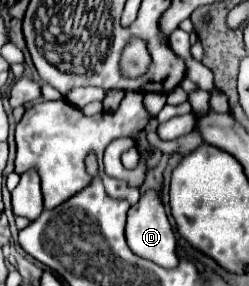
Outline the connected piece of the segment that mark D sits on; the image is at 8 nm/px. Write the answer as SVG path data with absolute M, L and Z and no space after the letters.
M148 190L146 194L142 194L138 204L128 210L126 242L128 242L130 250L134 254L138 254L140 258L146 258L162 268L176 268L178 266L180 256L178 256L178 246L176 246L176 234L168 222L168 216L166 216L166 210L164 210L164 204L162 204L158 192Z

